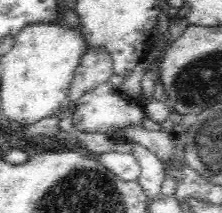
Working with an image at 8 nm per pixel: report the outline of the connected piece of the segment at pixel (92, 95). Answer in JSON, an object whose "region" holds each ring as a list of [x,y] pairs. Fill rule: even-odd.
{"region":[[[106,82],[89,93],[85,92],[75,104],[76,112],[72,117],[74,128],[87,133],[102,133],[116,137],[113,135],[115,129],[125,129],[127,125],[131,127],[131,125],[141,124],[146,115],[144,107],[135,98],[120,97]]]}

